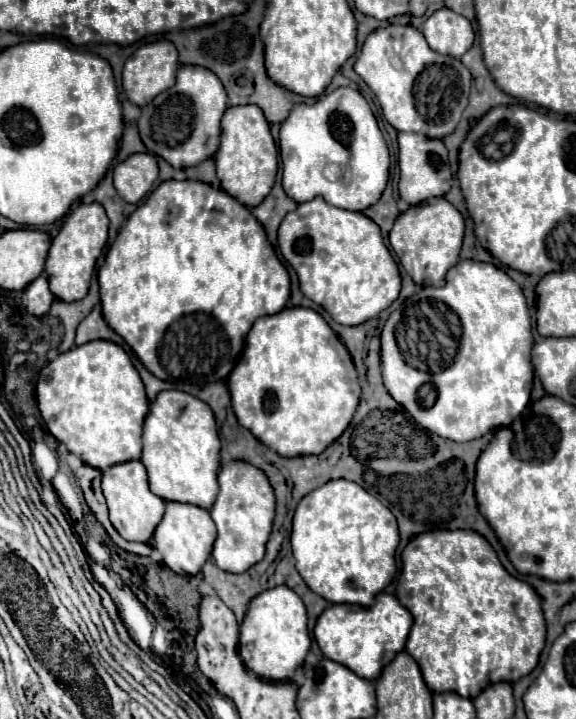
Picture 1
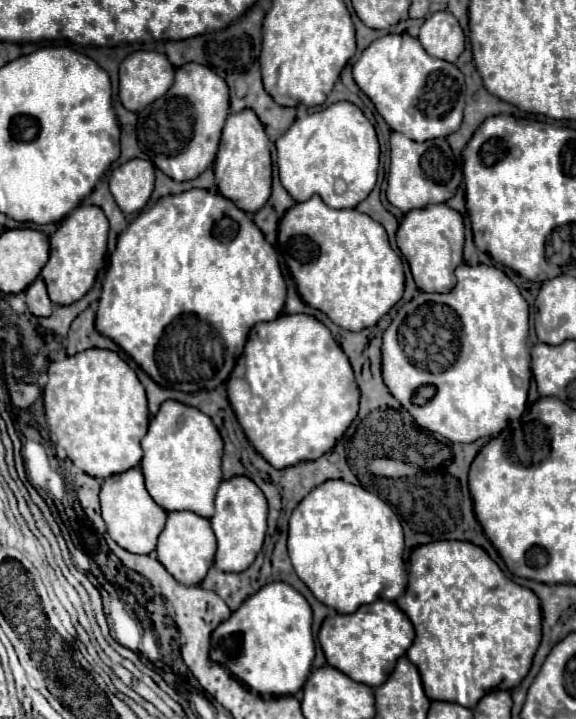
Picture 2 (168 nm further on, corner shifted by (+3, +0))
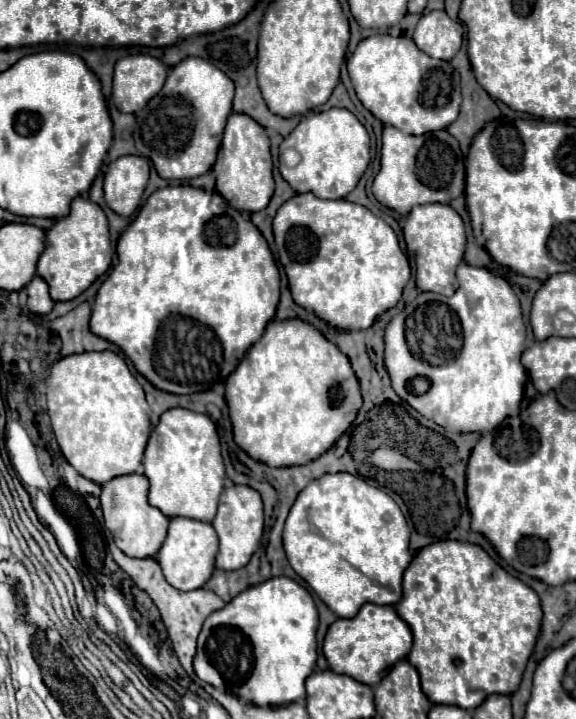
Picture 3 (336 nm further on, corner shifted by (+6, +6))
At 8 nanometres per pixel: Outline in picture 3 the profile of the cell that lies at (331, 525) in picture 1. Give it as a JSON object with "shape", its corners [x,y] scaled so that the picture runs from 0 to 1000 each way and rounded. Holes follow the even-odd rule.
{"shape":[[[606,658],[561,661],[543,666],[519,686],[495,727],[491,758],[512,797],[533,808],[554,833],[578,853],[585,853],[585,858],[602,861],[616,858],[623,844],[637,836],[658,841],[686,841],[696,833],[700,797],[717,777],[710,766],[710,733],[693,702],[661,680]]]}

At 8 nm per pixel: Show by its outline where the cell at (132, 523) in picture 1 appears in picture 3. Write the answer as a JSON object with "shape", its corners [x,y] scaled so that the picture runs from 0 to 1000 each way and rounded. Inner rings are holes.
{"shape":[[[241,658],[196,663],[193,669],[179,672],[175,680],[179,680],[175,683],[175,708],[182,716],[182,730],[193,739],[200,758],[217,772],[227,772],[238,777],[269,775],[290,744],[293,719],[286,719],[273,705],[262,705],[255,700],[255,680],[259,680],[255,663]]]}

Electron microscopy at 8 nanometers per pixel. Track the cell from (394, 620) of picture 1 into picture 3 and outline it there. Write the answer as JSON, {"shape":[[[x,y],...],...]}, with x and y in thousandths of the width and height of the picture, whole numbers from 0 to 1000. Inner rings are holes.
{"shape":[[[634,839],[616,858],[585,861],[571,869],[561,892],[561,911],[582,936],[609,939],[613,944],[623,944],[623,950],[648,955],[693,917],[707,914],[714,892],[714,875],[693,861],[679,841]]]}

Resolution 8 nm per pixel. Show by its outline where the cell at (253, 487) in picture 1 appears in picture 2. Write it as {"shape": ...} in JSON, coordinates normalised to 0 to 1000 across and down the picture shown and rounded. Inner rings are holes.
{"shape":[[[406,663],[406,666],[382,672],[378,686],[375,686],[375,713],[365,722],[375,750],[378,750],[378,766],[375,766],[372,786],[382,794],[417,797],[441,783],[458,755],[462,716],[465,716],[462,691],[441,669],[434,669],[431,663]]]}

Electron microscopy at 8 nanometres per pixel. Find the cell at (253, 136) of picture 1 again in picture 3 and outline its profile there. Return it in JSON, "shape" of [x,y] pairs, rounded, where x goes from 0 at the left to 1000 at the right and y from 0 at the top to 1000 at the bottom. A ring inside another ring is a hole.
{"shape":[[[425,157],[398,160],[384,207],[370,229],[370,241],[375,246],[375,264],[391,274],[394,282],[401,282],[401,288],[429,296],[443,296],[464,288],[477,263],[474,224],[467,213],[467,191],[460,179],[450,171],[443,171],[443,166],[436,166]]]}

